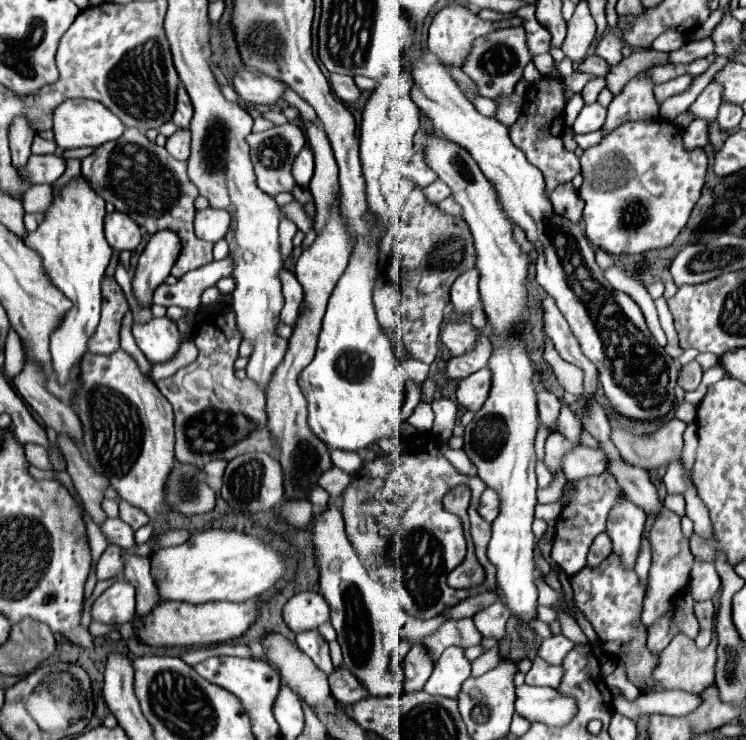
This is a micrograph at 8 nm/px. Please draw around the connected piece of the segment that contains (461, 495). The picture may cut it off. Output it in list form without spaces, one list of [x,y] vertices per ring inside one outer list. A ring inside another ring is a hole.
[[[458,486],[458,488],[454,488],[454,490],[448,494],[448,498],[444,498],[444,506],[446,506],[450,512],[454,512],[454,514],[460,516],[464,528],[470,528],[470,520],[468,520],[470,496],[472,496],[472,494],[470,494],[470,488]]]

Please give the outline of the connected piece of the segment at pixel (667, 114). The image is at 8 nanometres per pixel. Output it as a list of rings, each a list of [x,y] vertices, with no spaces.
[[[718,56],[716,62],[714,62],[704,74],[700,74],[698,80],[694,80],[692,86],[690,86],[686,92],[682,92],[682,94],[678,94],[678,96],[672,96],[672,98],[668,98],[666,102],[662,102],[662,104],[660,104],[660,118],[672,122],[678,114],[686,112],[686,110],[690,108],[690,104],[698,98],[698,94],[710,84],[712,76],[714,76],[724,64],[728,64],[728,62],[730,62],[730,58],[726,58],[726,56]]]

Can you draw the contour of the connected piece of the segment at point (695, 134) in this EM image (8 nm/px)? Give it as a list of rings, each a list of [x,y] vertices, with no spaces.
[[[694,120],[682,134],[682,142],[686,150],[704,148],[708,144],[708,124],[704,120]]]

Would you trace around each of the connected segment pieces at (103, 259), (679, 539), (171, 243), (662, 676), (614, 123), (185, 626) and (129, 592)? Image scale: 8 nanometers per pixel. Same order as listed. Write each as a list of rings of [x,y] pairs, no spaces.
[[[80,176],[60,190],[46,212],[44,222],[36,228],[36,232],[24,238],[24,244],[40,254],[48,280],[74,302],[60,320],[58,328],[50,334],[50,362],[60,384],[70,382],[72,372],[80,368],[82,358],[88,352],[88,340],[94,336],[100,320],[102,278],[112,256],[112,248],[104,238],[104,216],[104,200]]]
[[[662,508],[658,520],[652,526],[650,542],[652,542],[652,566],[648,574],[648,592],[644,600],[644,612],[642,612],[642,622],[646,626],[650,626],[656,618],[660,618],[668,610],[670,602],[680,596],[678,592],[684,592],[688,588],[692,566],[694,566],[694,556],[680,528],[680,516],[674,514],[672,510]]]
[[[162,230],[150,238],[144,252],[140,254],[138,268],[132,280],[134,294],[142,304],[150,306],[152,292],[170,274],[178,254],[180,254],[180,240],[176,232]]]
[[[716,634],[708,648],[700,650],[694,640],[686,640],[686,636],[676,636],[666,648],[660,652],[660,666],[654,670],[654,676],[668,688],[668,690],[686,690],[694,694],[702,694],[706,688],[714,686],[714,664],[716,664]]]
[[[646,76],[632,78],[624,90],[612,98],[602,132],[608,136],[624,122],[636,120],[658,120],[658,102],[652,96],[652,82]]]
[[[166,600],[146,618],[136,618],[136,634],[150,646],[210,646],[240,638],[258,620],[258,602],[206,602],[190,604]]]
[[[120,578],[92,604],[92,618],[104,624],[124,624],[134,618],[134,586]]]

